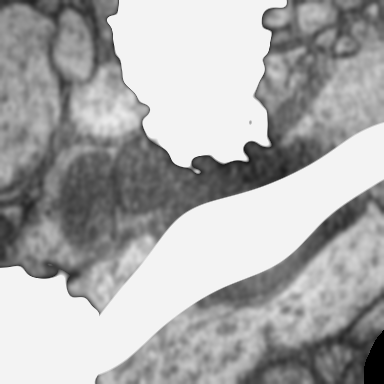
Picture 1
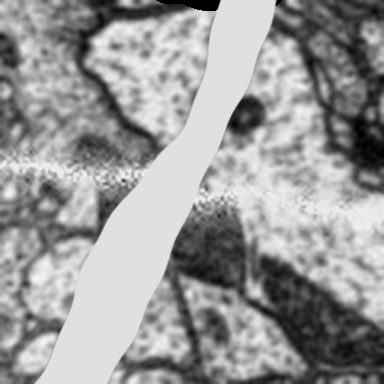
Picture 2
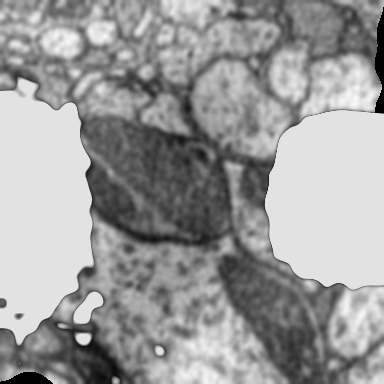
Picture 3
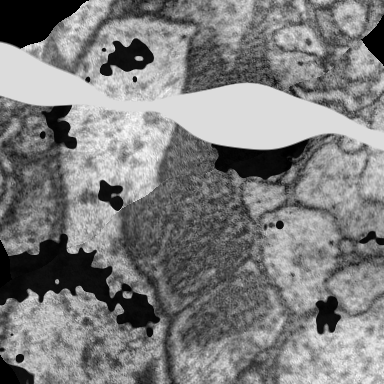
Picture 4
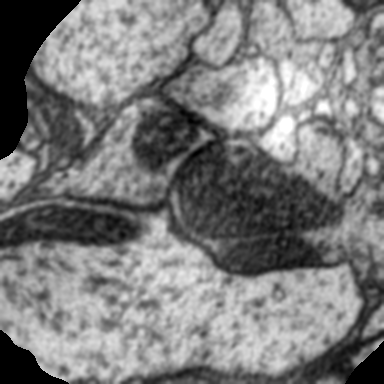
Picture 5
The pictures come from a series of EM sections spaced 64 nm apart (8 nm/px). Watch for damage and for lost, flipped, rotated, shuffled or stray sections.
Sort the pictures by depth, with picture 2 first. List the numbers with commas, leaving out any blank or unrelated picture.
2, 3, 5, 4, 1

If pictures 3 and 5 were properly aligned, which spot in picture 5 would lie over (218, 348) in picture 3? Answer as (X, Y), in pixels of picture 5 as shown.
(79, 287)

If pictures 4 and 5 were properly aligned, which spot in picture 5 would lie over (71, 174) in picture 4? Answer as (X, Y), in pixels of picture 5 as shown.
(226, 357)

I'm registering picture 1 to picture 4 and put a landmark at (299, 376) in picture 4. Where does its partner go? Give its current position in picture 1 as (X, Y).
(8, 164)

